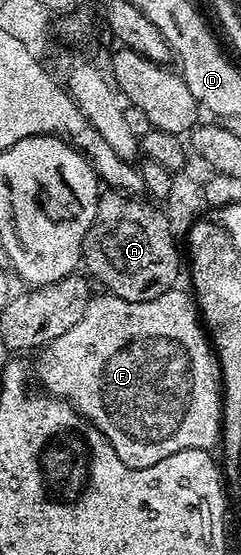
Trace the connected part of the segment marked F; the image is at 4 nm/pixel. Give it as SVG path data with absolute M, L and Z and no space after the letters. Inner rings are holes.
M173 288L162 296L145 302L122 300L107 292L97 293L86 304L86 312L83 313L82 320L78 320L78 324L74 324L74 328L70 328L66 336L58 336L58 340L49 342L43 347L40 356L40 367L37 370L35 367L34 374L35 377L36 374L40 377L40 382L44 385L41 387L53 398L70 403L84 419L93 422L102 432L102 436L110 440L114 452L118 452L118 460L122 460L122 464L130 468L150 468L158 464L158 460L166 460L166 456L174 456L174 452L182 452L186 448L211 451L212 445L215 447L220 441L220 417L224 407L220 385L220 364L216 360L211 341L202 325L201 315L191 293L183 294L180 288Z

